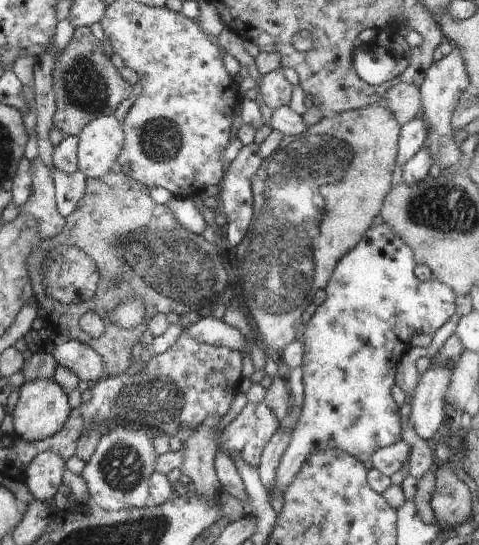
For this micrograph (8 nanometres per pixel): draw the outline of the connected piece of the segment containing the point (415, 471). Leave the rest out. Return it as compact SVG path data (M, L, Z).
M407 422L402 438L410 445L408 457L408 472L416 480L422 478L426 472L435 470L434 456L428 443L423 438L416 436L414 427Z

